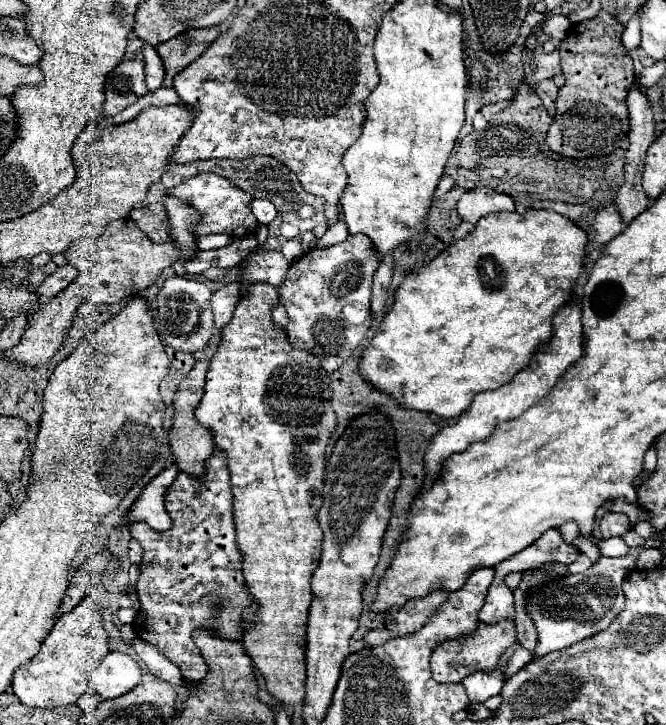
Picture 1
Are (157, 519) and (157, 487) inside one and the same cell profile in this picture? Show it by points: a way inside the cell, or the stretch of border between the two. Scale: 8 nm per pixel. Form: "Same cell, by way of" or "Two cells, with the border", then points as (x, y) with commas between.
Same cell, by way of (146, 505)

